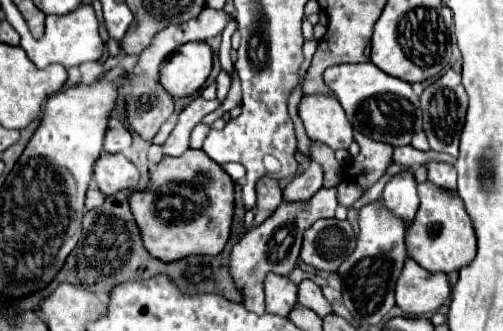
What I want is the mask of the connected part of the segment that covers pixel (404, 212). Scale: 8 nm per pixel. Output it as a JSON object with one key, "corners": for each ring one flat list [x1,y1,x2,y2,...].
{"corners":[[411,168,391,176,391,180,383,190,383,202,395,214,407,220,407,224,413,222,415,210,419,208,419,196,417,196,417,180]]}

